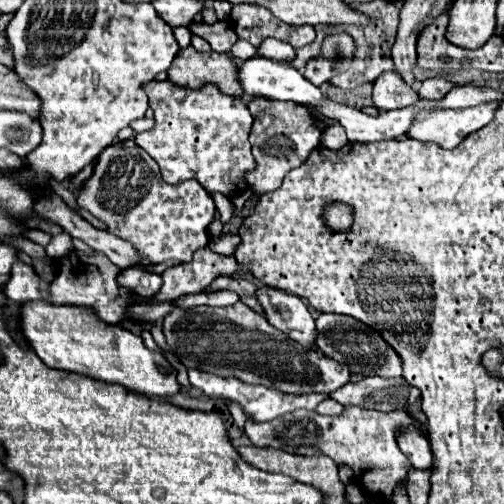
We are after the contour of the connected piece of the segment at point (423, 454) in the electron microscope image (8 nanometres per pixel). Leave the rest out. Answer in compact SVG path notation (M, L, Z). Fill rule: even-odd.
M408 424L398 430L398 446L410 458L414 468L432 468L432 452L428 438L422 434L418 424Z

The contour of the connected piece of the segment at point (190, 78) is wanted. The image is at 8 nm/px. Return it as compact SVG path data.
M194 46L180 50L174 58L168 78L174 84L198 88L204 84L216 84L222 94L230 94L234 98L250 100L244 92L238 76L238 64L230 60L228 54L218 52L198 52Z

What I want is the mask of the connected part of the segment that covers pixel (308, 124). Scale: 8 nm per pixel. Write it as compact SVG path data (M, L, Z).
M254 98L252 102L248 102L248 110L254 116L250 142L256 166L252 172L246 172L246 182L254 192L264 194L280 188L284 176L292 168L306 162L310 152L320 144L320 132L318 128L314 128L314 118L310 110L302 104Z

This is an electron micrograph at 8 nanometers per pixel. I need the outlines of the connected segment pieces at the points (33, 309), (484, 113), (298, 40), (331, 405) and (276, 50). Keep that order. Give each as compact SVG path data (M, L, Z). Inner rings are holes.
M32 300L20 306L20 324L24 340L40 356L40 360L56 370L78 372L102 382L122 384L132 392L152 398L172 396L180 390L176 372L162 374L156 364L168 366L160 352L148 350L140 336L114 324L106 324L96 316L92 308L62 304L56 306L48 300Z
M482 104L474 108L440 108L412 122L406 136L420 142L434 142L440 148L456 148L468 134L480 130L494 120L498 104Z
M294 26L294 48L302 48L316 38L314 26Z
M326 398L326 400L322 400L322 404L318 404L318 408L316 408L316 412L318 414L336 414L338 416L338 412L342 412L342 404L338 404L336 400L332 400L332 398Z
M268 38L268 40L264 40L264 44L258 48L258 54L264 56L264 58L278 60L278 62L290 62L290 60L294 58L294 48L292 48L290 44L286 44L286 42Z

